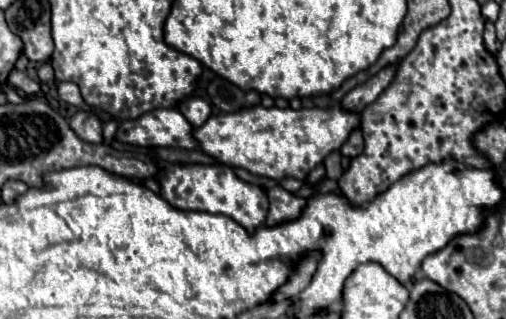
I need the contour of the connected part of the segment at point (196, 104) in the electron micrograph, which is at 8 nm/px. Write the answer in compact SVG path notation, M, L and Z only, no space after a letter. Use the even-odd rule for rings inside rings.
M187 98L185 102L181 102L179 112L195 126L203 126L207 122L207 118L211 116L211 104L205 102L203 98Z

